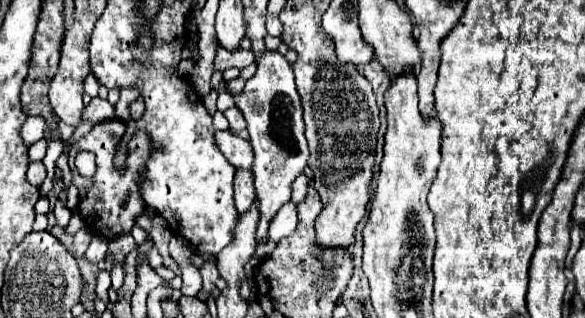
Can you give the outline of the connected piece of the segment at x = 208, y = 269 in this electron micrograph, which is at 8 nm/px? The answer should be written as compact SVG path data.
M207 261L207 263L201 267L201 277L203 277L203 289L205 289L207 293L213 293L215 283L217 283L217 279L219 279L217 267Z

